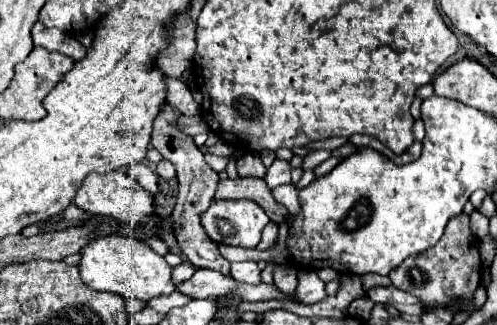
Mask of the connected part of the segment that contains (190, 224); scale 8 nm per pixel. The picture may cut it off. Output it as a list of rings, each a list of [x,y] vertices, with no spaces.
[[[165,104],[161,114],[157,116],[155,124],[153,124],[153,136],[151,136],[151,146],[157,148],[165,160],[173,162],[175,170],[177,170],[177,180],[179,180],[179,192],[177,192],[177,200],[175,200],[175,208],[171,212],[171,222],[175,226],[173,236],[179,242],[179,250],[181,254],[185,254],[185,258],[195,266],[195,268],[209,268],[209,270],[217,270],[221,274],[229,276],[229,262],[219,254],[217,244],[213,244],[207,238],[207,232],[201,226],[201,214],[207,210],[207,206],[213,200],[213,194],[217,190],[217,182],[219,176],[217,172],[213,172],[209,168],[209,164],[205,162],[203,154],[199,152],[199,148],[195,146],[193,138],[183,134],[181,130],[177,130],[175,122],[177,122],[179,110],[175,110],[173,106]]]

